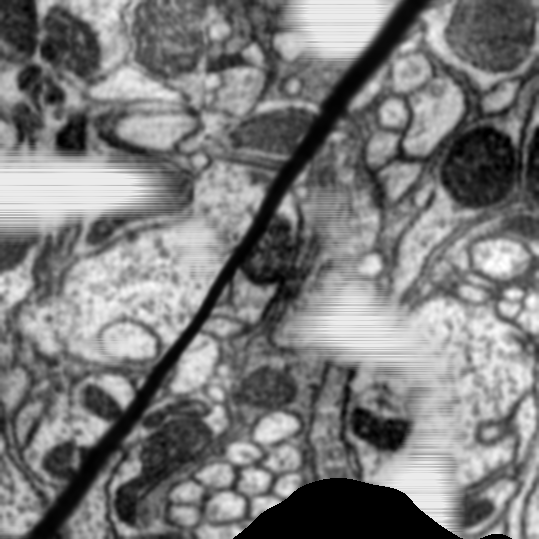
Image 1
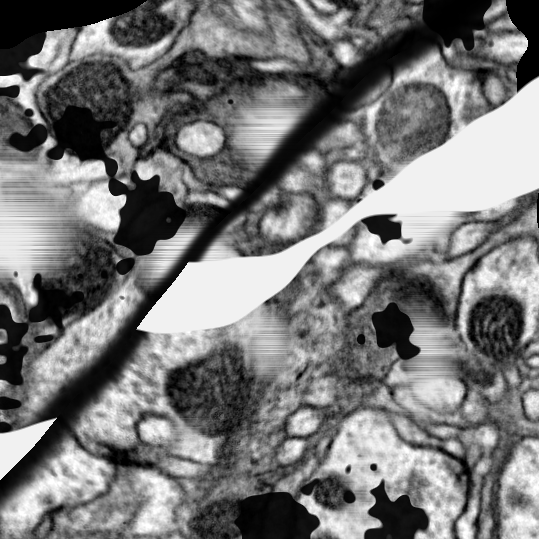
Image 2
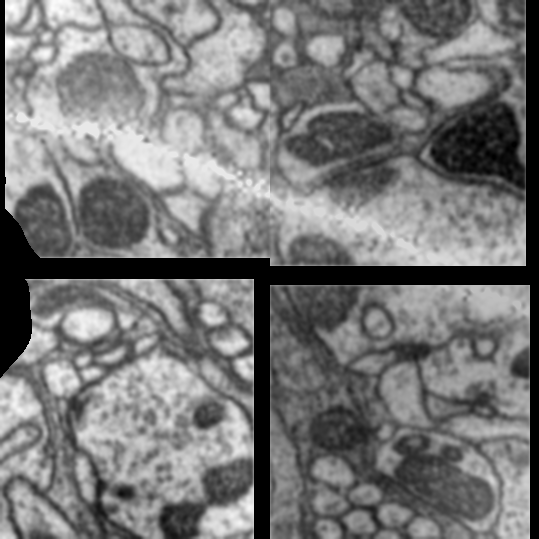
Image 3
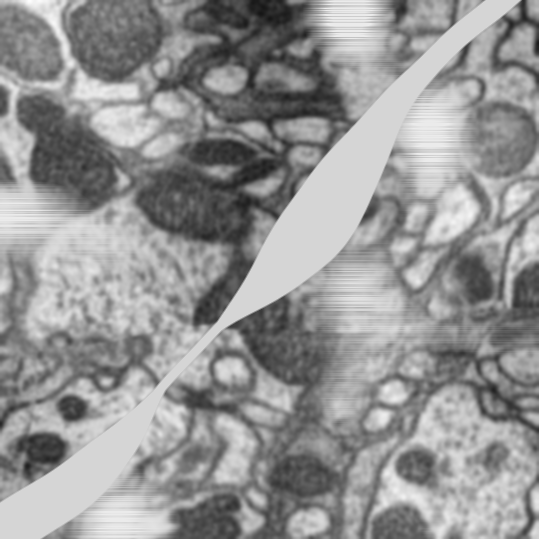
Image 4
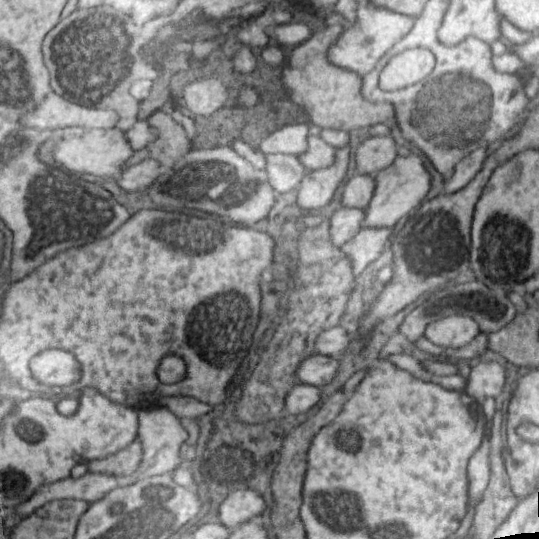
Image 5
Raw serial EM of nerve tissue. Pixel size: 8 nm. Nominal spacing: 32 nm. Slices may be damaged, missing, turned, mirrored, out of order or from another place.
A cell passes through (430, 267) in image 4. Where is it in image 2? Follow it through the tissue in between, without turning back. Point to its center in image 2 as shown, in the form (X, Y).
(353, 291)

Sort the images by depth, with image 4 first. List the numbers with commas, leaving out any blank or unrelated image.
4, 2, 5, 3, 1

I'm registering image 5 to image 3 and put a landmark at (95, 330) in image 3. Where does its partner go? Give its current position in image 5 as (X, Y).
(444, 339)

